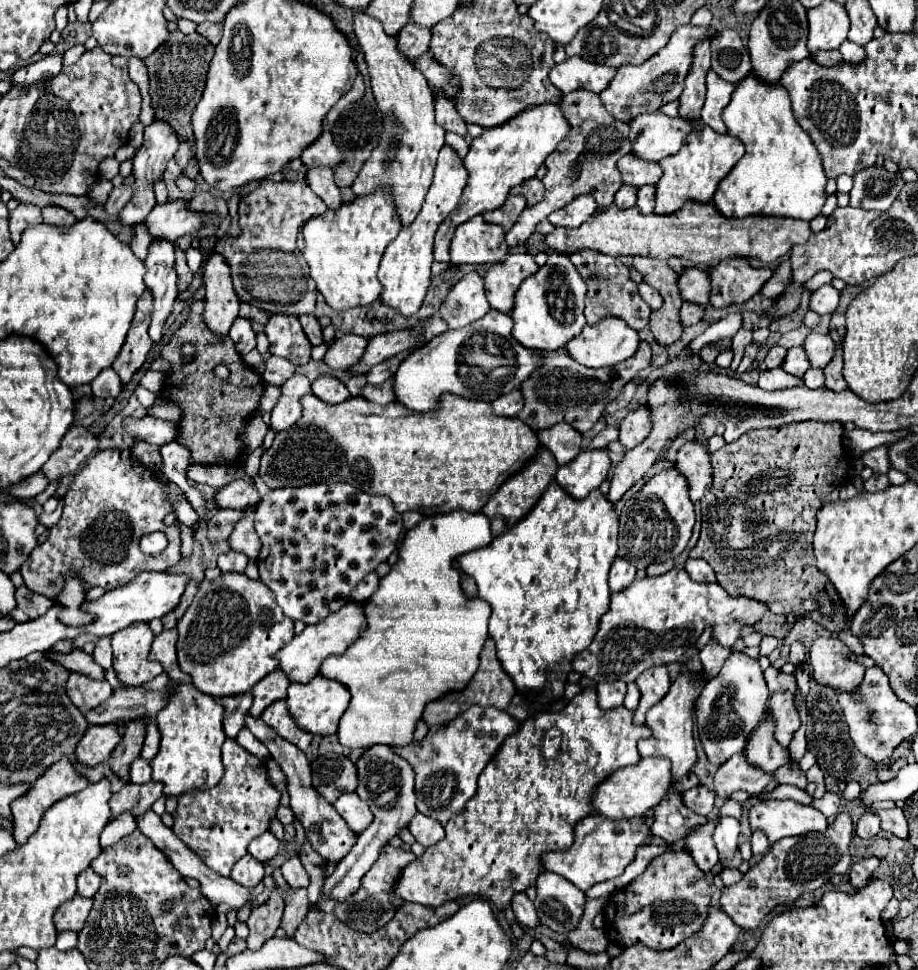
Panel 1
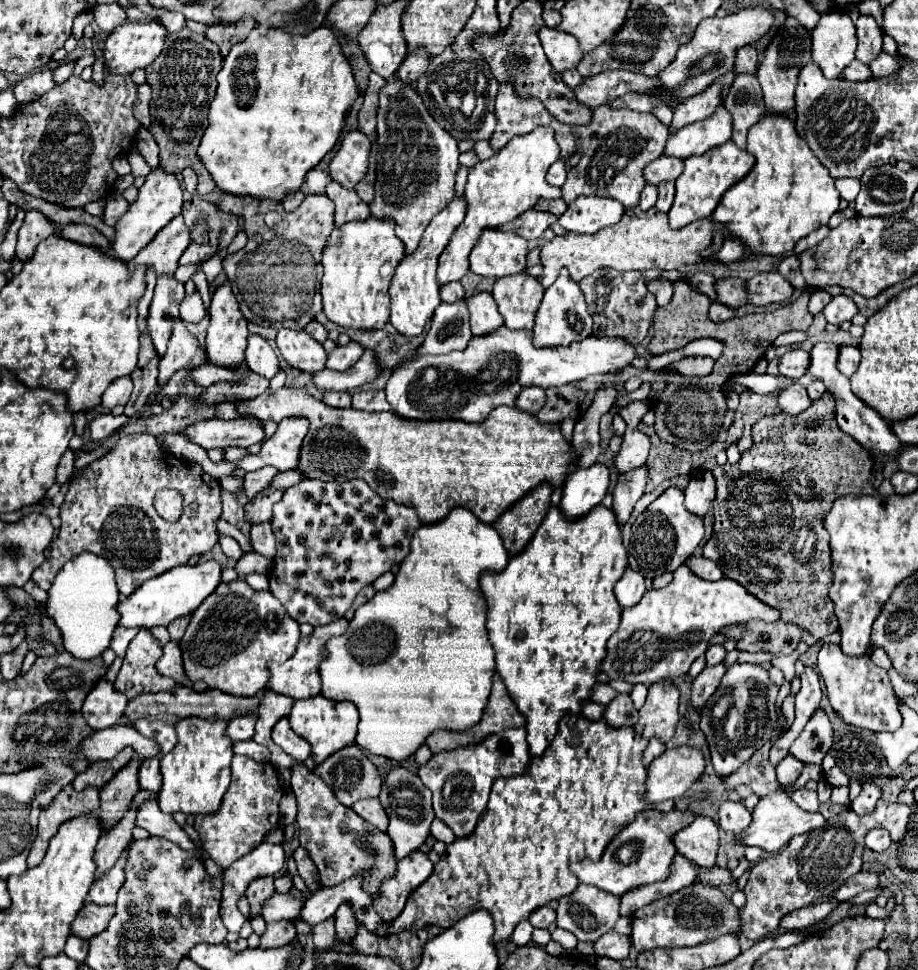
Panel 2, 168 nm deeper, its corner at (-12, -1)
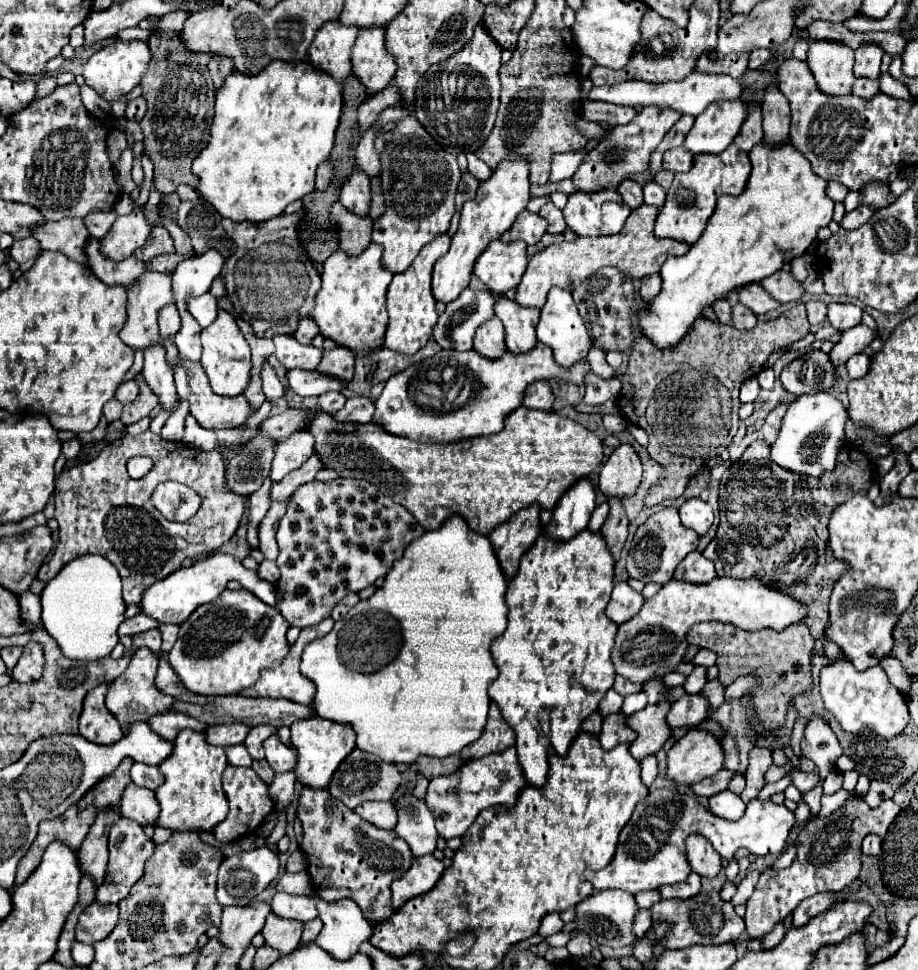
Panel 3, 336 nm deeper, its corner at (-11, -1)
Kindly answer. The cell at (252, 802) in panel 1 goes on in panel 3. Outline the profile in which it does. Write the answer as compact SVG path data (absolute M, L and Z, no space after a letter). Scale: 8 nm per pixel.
M232 764L226 766L222 782L224 782L224 792L226 792L228 802L230 802L230 814L226 816L224 822L214 826L214 830L212 830L214 838L218 842L234 842L242 836L256 834L256 830L264 824L266 816L274 812L274 802L270 798L268 784L252 768L238 768Z

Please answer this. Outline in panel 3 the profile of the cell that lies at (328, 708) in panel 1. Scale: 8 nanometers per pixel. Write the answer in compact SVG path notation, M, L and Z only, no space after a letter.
M316 714L306 720L298 720L290 726L292 732L292 744L298 750L298 766L296 766L296 778L312 788L328 788L330 778L338 764L346 758L346 752L354 748L356 736L350 724L338 724L334 720L318 718Z

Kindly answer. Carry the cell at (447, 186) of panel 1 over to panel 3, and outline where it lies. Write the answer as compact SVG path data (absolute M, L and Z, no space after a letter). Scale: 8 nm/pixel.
M444 232L442 236L436 236L430 244L426 244L426 248L422 248L422 252L416 256L410 268L406 268L406 272L394 274L392 284L388 286L390 322L388 322L388 330L384 336L386 348L402 352L402 354L414 354L432 336L432 328L438 322L438 314L434 308L436 300L432 296L432 268L434 268L434 262L448 252L450 242L452 238L448 232Z

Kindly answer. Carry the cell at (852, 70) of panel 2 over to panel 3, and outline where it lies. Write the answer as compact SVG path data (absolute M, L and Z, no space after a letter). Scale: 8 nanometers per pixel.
M856 78L854 86L852 86L852 94L860 96L860 98L872 98L874 94L878 94L878 80Z

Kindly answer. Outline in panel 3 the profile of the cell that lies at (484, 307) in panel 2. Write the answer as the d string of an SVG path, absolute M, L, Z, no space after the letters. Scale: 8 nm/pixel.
M496 316L494 320L488 320L486 324L482 324L482 328L478 328L474 336L474 350L486 358L498 358L506 350L504 328Z

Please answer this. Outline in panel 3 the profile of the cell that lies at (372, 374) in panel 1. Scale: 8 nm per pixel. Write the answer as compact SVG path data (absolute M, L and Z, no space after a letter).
M466 288L456 300L446 304L446 310L434 326L434 340L446 350L472 350L476 328L494 316L492 306L494 298L490 292L474 292Z

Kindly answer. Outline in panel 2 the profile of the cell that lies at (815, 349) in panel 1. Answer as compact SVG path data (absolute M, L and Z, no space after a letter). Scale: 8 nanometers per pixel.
M843 346L843 348L839 350L839 370L841 370L845 376L853 376L853 372L855 372L857 366L859 366L859 360L861 360L859 348L855 348L855 346Z

